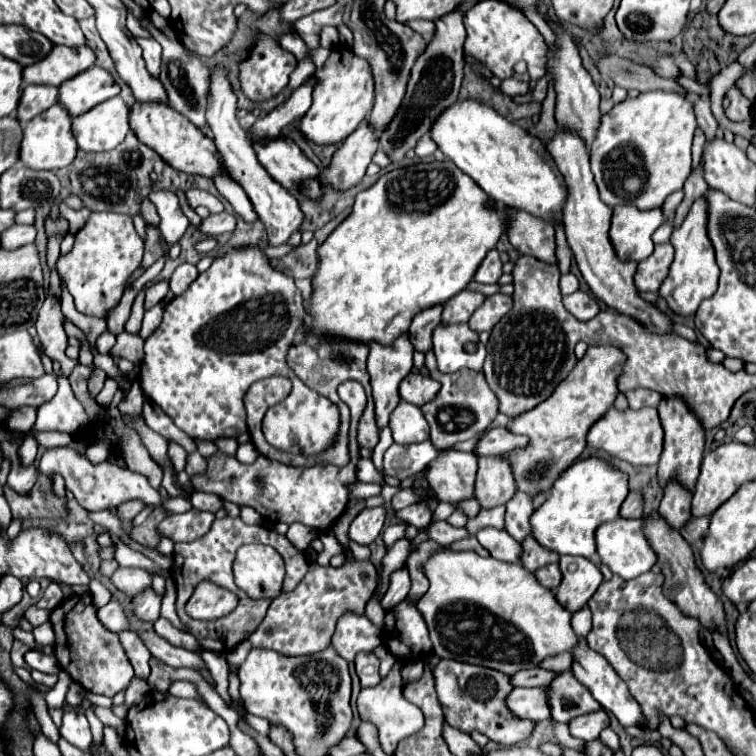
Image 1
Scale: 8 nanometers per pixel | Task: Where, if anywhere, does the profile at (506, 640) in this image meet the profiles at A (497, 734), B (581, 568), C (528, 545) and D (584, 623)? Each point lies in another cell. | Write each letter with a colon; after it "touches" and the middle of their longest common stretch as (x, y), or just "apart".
A: touches (477, 664)
B: touches (561, 604)
C: touches (526, 569)
D: touches (572, 626)

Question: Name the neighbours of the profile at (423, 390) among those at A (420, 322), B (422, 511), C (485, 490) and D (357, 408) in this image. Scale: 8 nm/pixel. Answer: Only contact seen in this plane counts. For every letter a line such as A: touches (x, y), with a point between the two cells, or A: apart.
A: apart
B: apart
C: apart
D: apart

